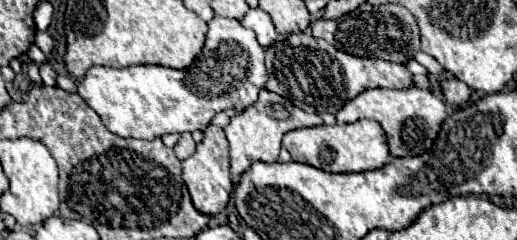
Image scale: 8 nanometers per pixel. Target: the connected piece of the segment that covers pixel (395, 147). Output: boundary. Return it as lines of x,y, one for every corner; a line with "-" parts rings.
367,89
359,93
353,101
345,103
337,115
337,123
355,123
357,119
373,119
377,121
389,143
389,153
393,157
415,157
433,147
433,141
437,139
437,133
441,129
441,123
447,119
447,111
443,101
427,91
427,89

